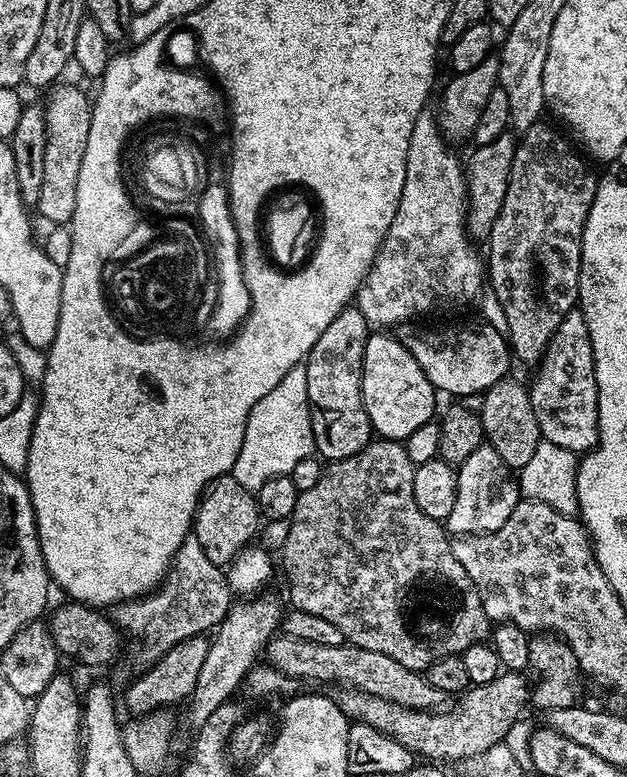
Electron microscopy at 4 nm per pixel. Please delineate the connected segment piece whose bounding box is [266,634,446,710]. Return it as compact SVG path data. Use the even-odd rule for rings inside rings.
M277 635L266 645L267 663L277 671L292 677L297 682L303 680L333 680L340 686L351 686L353 689L381 696L394 704L415 710L436 710L446 700L446 693L438 690L421 673L412 672L406 666L394 662L386 654L378 654L374 650L355 646L330 646L315 644L305 640L295 640L292 636Z

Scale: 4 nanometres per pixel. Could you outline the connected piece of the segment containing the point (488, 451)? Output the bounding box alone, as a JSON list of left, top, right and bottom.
[447,442,513,534]

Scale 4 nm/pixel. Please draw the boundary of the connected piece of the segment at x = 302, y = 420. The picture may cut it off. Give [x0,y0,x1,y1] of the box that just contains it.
[230,364,316,494]

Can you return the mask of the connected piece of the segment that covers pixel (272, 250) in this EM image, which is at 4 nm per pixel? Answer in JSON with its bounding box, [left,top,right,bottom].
[252,180,328,280]

